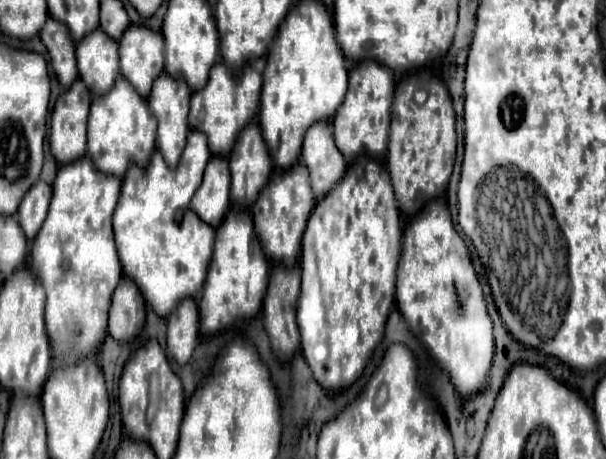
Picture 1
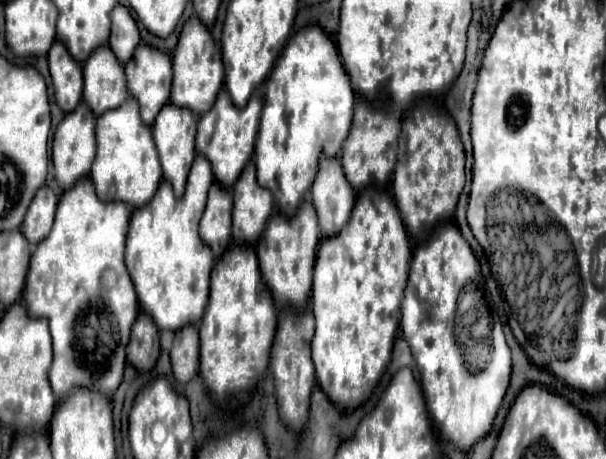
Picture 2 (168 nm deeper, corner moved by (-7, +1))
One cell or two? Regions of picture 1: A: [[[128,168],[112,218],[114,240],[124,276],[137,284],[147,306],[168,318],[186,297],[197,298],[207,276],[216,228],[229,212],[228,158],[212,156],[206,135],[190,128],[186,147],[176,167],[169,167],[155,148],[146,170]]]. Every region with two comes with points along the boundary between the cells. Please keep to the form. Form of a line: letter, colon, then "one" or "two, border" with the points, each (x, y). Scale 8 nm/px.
A: two, border (211, 155), (204, 166), (201, 182), (189, 202), (189, 207), (202, 220), (215, 228)

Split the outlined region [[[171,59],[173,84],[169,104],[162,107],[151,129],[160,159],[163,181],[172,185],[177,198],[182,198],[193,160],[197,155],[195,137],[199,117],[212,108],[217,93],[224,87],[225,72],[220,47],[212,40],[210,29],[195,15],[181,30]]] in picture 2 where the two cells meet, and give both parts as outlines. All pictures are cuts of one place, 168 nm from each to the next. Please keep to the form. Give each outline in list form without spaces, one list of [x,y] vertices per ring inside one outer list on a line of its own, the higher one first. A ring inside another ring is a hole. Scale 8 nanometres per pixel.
[[[193,16],[185,24],[179,34],[179,39],[174,49],[172,59],[173,84],[169,103],[177,108],[185,108],[194,112],[197,117],[201,117],[212,108],[213,101],[220,92],[225,76],[224,66],[221,56],[221,49],[214,40],[210,29],[204,26],[197,16]]]
[[[165,104],[157,116],[155,124],[151,126],[154,143],[162,168],[163,181],[172,185],[173,192],[177,198],[182,198],[193,160],[197,152],[195,150],[195,137],[199,117],[194,112],[185,108],[177,108],[174,104]]]

